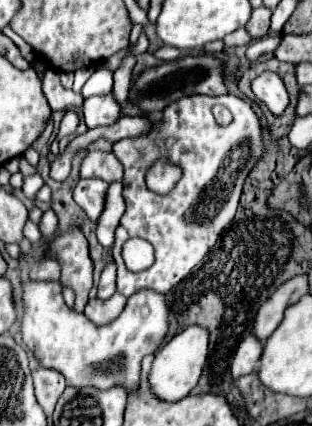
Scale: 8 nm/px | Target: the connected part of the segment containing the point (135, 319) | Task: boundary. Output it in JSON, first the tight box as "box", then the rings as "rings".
{"box":[22,281,168,391],"rings":[[[24,281],[22,283],[22,341],[24,345],[40,359],[44,367],[56,369],[66,377],[68,385],[74,387],[96,387],[110,389],[112,385],[124,385],[128,391],[138,385],[140,379],[140,361],[148,353],[156,353],[166,331],[168,331],[168,305],[166,297],[156,291],[138,291],[128,297],[128,303],[118,319],[110,325],[96,327],[84,317],[84,313],[74,313],[62,299],[62,287],[58,281]]]}

